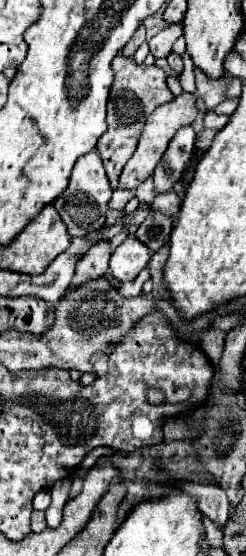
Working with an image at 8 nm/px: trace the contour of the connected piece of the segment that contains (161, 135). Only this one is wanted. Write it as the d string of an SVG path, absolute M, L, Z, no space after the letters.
M181 93L179 97L175 97L173 101L165 103L165 105L159 105L147 119L145 123L145 129L141 131L141 139L139 139L139 145L137 145L137 151L135 155L127 161L121 177L119 177L119 187L121 189L135 189L139 183L143 183L145 179L151 177L157 161L161 159L161 155L165 153L165 147L169 145L169 139L173 139L173 135L177 133L179 127L183 125L191 125L197 117L199 109L197 109L197 95L195 93Z

